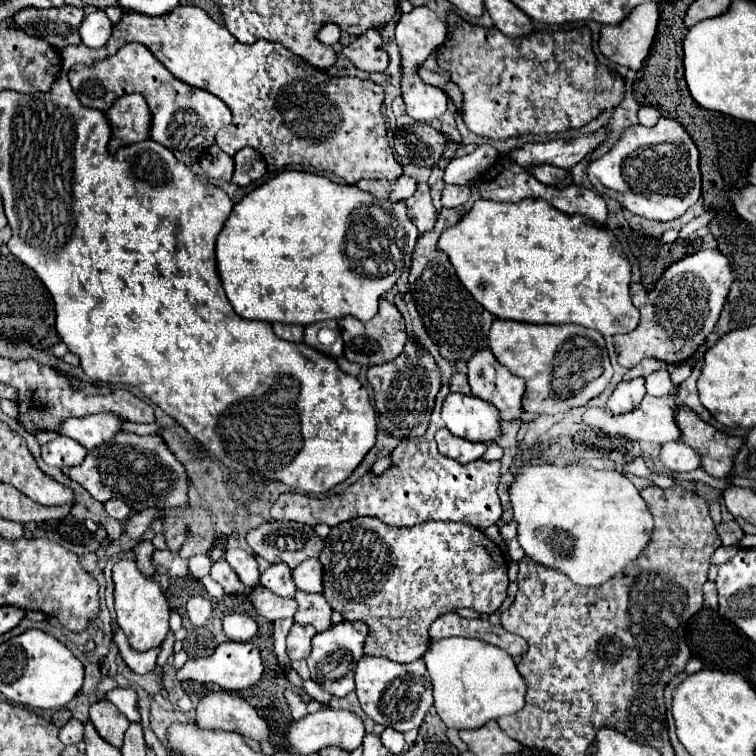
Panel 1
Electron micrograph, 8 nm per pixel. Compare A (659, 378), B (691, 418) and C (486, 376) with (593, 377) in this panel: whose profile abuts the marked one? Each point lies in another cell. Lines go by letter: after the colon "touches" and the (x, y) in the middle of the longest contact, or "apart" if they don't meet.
A: apart
B: apart
C: touches (510, 373)

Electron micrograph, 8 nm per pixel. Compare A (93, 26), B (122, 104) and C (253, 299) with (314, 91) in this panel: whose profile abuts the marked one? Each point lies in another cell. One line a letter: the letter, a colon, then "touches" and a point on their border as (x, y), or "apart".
A: touches (108, 38)
B: apart
C: touches (300, 170)

